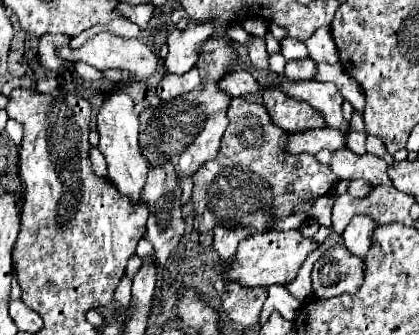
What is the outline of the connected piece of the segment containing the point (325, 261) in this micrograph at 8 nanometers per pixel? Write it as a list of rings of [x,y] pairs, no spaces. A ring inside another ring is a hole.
[[[343,245],[325,251],[311,273],[313,293],[319,299],[331,299],[343,293],[353,295],[361,289],[363,279],[363,261],[351,257],[351,253]]]

